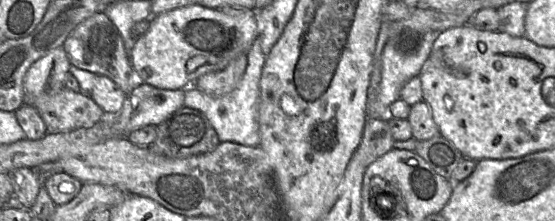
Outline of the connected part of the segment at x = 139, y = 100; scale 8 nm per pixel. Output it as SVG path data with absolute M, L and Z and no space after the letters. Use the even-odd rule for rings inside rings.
M142 83L137 86L131 95L127 97L122 110L117 114L120 123L120 133L126 137L147 125L160 125L167 117L184 106L185 89L160 89L149 84Z

